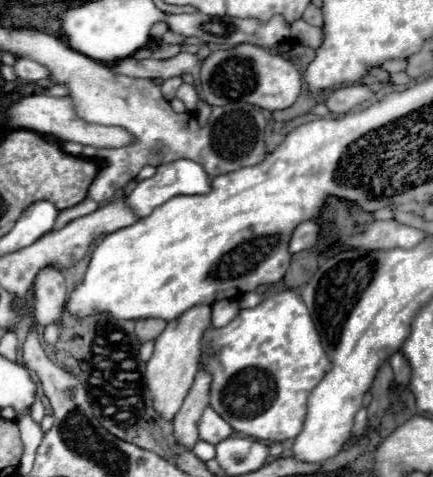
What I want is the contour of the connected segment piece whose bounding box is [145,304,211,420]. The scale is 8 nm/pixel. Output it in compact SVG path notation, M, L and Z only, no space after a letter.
M199 304L197 308L191 308L189 312L185 312L185 316L179 316L177 320L167 322L165 332L161 332L161 336L157 336L155 340L155 352L147 362L145 378L155 398L157 412L167 420L175 418L175 414L183 404L183 398L187 396L187 390L193 384L195 372L199 368L199 358L203 352L203 346L201 346L203 334L209 326L211 326L211 306Z

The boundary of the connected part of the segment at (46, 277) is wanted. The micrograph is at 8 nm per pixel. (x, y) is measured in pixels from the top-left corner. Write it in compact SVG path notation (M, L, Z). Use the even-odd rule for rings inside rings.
M47 266L35 278L35 312L41 326L63 324L67 288L59 268Z

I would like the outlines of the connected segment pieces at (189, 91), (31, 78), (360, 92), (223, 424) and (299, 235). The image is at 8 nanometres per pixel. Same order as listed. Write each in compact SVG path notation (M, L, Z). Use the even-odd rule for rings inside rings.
M181 84L175 96L187 106L189 112L195 110L195 104L197 104L197 92L195 92L195 88L193 88L191 84Z
M17 58L13 70L15 70L15 76L25 82L37 82L37 80L43 80L49 76L49 72L41 64L37 64L29 58Z
M353 84L353 86L339 86L331 90L331 94L325 100L325 106L331 110L331 114L339 116L355 108L357 104L365 102L367 98L373 96L373 90L367 88L365 84Z
M207 406L199 420L199 438L211 444L219 444L231 434L233 434L233 428L229 428L229 422L217 416L217 412L213 412L213 408Z
M301 222L291 236L289 250L291 252L301 252L301 250L307 250L307 248L315 246L317 240L319 240L319 230L321 230L321 226L317 222Z

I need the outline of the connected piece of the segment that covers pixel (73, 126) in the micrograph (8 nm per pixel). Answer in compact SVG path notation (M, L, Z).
M33 94L33 96L25 96L17 102L13 102L7 108L7 120L13 128L25 128L25 130L33 130L37 134L43 136L51 136L57 138L59 142L77 142L77 144L89 144L93 148L121 148L127 146L133 136L125 130L125 128L117 128L117 126L99 126L99 124L89 124L85 120L81 120L69 98L53 98L53 96L45 96L45 94Z

